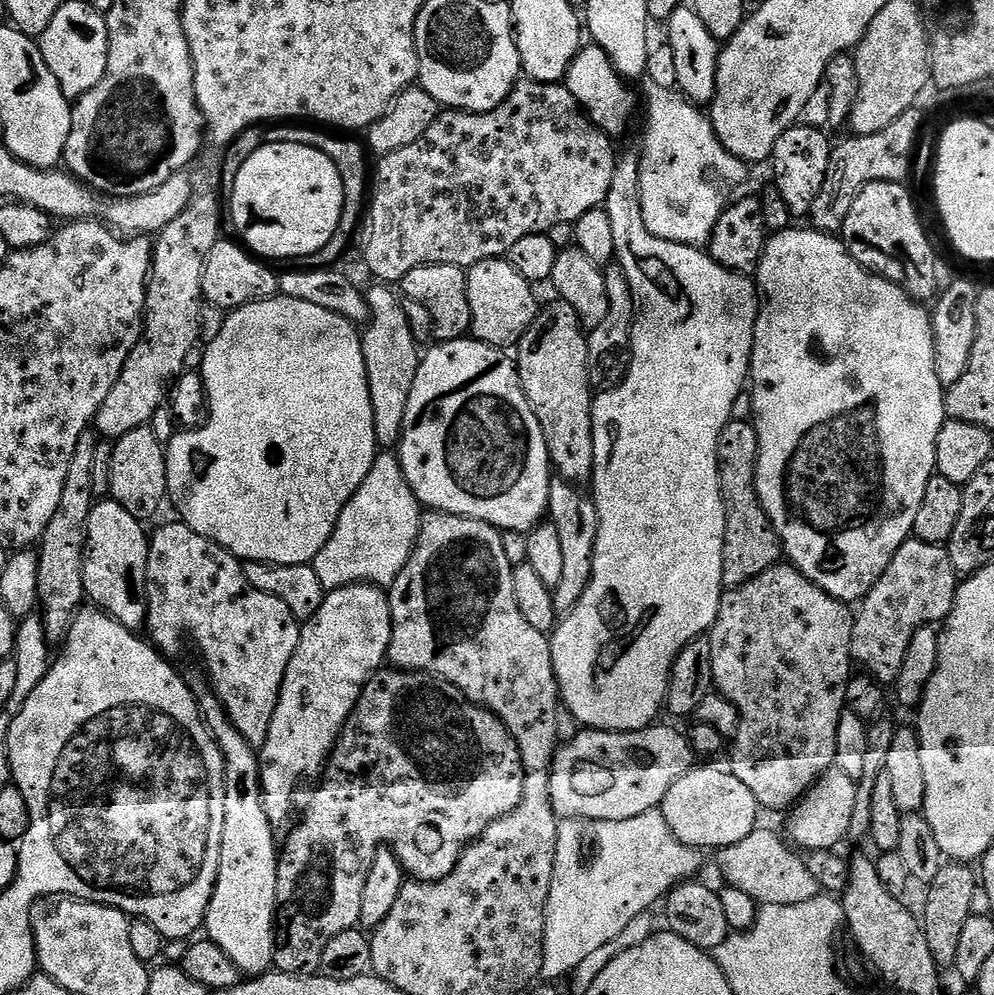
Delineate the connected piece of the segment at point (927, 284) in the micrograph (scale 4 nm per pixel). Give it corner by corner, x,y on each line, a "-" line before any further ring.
874,182
867,184
854,198
844,219
842,239
846,250
865,270
894,282
913,300
928,302
937,295
936,256
920,225
916,204
904,184

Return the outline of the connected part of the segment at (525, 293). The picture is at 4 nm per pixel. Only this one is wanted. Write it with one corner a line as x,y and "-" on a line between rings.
497,258
495,260
483,260
478,262
473,268
467,269
468,273
468,297
470,298
470,310
472,311
472,331
471,335
475,339
481,340
484,344
491,344
493,348
508,350
519,345
520,339
524,337
525,330
536,321
538,303
533,285
528,283
514,266
508,264
507,259

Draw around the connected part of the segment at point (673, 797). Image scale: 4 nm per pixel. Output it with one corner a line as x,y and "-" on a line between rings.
694,766
666,792
661,804
671,832
684,845
719,850
746,838
757,827
760,807
754,794
727,769

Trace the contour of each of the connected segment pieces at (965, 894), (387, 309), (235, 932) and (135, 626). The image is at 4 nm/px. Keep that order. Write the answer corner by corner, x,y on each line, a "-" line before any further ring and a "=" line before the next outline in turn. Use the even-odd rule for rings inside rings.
945,862
938,875
926,885
928,892
924,896
924,916
922,912
922,927
926,946
930,946
930,954
934,958
936,967
941,970
952,970
956,967
958,945
962,938
962,929
972,917
970,906
974,899
974,890
978,886
978,876
972,872
967,863
=
383,282
373,285
366,292
370,319
362,332
362,354
366,362
370,402
374,410
376,443
381,449
392,450
400,442
402,422
406,418
406,402
410,402
410,390
418,374
422,352
410,330
410,322
406,318
406,310
397,289
=
187,673
188,688
200,707
200,717
208,727
208,733
216,740
218,750
224,759
224,793
226,794
226,822
222,822
222,846
218,858
218,878
214,886
214,894
210,898
208,912
204,916
204,928
207,939
214,941
222,950
226,950
226,958
238,966
241,974
248,978
263,976
273,967
272,955
276,949
276,883
278,882
278,840
272,829
273,817
264,809
264,791
260,785
260,758
257,749
253,748
242,734
230,722
220,699
212,691
205,673
=
111,498
101,499
99,502
93,503
90,510
90,518
88,519
88,535
84,538
84,595
95,607
105,611
109,616
113,616
123,628
128,628
131,632
139,633
141,629
148,623
148,575
146,574
146,566
148,565
148,542
149,533
144,533
145,525
138,519
134,518
134,514
130,514
130,510
122,510
122,506
116,500

